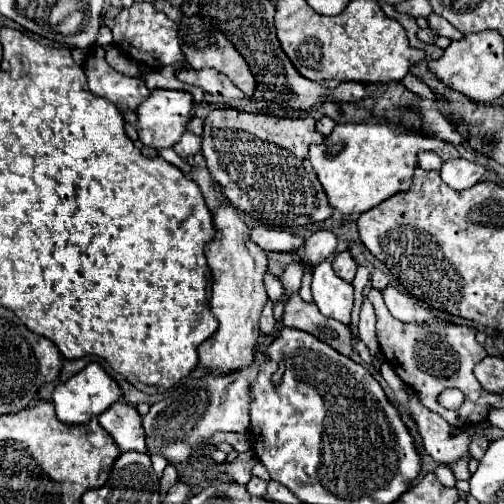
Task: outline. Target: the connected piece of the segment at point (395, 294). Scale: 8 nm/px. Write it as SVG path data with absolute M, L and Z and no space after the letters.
M388 284L382 290L382 296L384 296L384 302L386 302L388 310L402 322L426 322L426 320L434 318L434 314L430 310L426 310L416 298L404 296L392 284Z

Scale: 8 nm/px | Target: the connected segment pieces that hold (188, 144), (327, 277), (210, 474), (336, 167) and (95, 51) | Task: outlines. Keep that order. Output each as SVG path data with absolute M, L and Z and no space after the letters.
M188 130L186 134L182 134L182 140L178 140L178 144L174 144L174 152L180 158L190 158L190 156L198 154L200 152L200 136L196 136Z
M328 260L314 266L312 296L314 304L324 316L340 320L342 324L350 322L354 304L354 286L338 278Z
M252 450L238 454L232 462L222 462L222 464L212 464L206 468L206 478L216 480L220 474L228 474L234 478L234 482L238 484L248 484L248 480L252 478L252 468L256 464L256 454Z
M336 124L322 144L310 146L310 162L322 182L330 206L340 214L360 216L386 198L406 192L418 166L418 154L430 150L432 138L398 134L384 124Z
M94 46L84 62L88 88L102 98L108 98L118 110L132 110L140 106L150 94L144 78L134 78L116 72L104 58L104 48Z

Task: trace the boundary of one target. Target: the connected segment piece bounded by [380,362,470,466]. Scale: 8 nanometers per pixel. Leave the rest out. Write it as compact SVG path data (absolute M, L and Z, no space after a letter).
M384 362L380 366L380 374L388 382L388 386L392 388L396 400L406 404L412 410L412 416L414 416L418 430L420 430L420 436L424 440L424 448L434 460L450 466L452 462L456 462L458 458L462 458L468 452L470 432L462 432L460 428L452 428L444 418L440 418L438 414L424 408L418 398L408 396L402 388L404 386L402 380L396 376L396 372L390 368L388 362Z

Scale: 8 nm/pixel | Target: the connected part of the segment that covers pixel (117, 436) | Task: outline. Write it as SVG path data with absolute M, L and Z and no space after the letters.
M116 402L98 416L98 422L122 452L146 452L142 416L134 406Z

